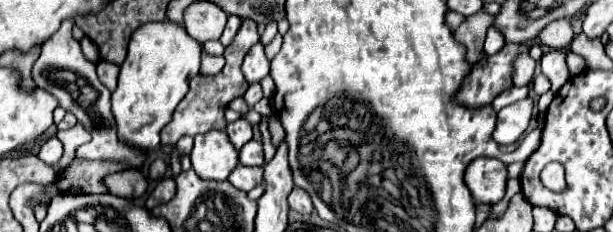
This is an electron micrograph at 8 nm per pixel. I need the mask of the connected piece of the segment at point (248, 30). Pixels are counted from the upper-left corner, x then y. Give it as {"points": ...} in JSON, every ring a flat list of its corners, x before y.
{"points":[[244,21,240,31,236,33,232,45,224,51,224,59,226,59,226,65,224,69,214,75,214,77,192,77,190,81,190,91,186,93,186,97,180,101,180,105,176,107,174,115,172,115,172,121,162,129,162,145,174,145,182,135,198,135,198,133,208,133,212,129,226,129,226,121,224,121,224,109,228,107,228,103,242,95,246,89,248,89,248,83,240,71,240,65,242,65,242,59,244,55,248,53,248,49,258,43,260,37,258,37,258,31,256,31,256,23,254,21]]}

